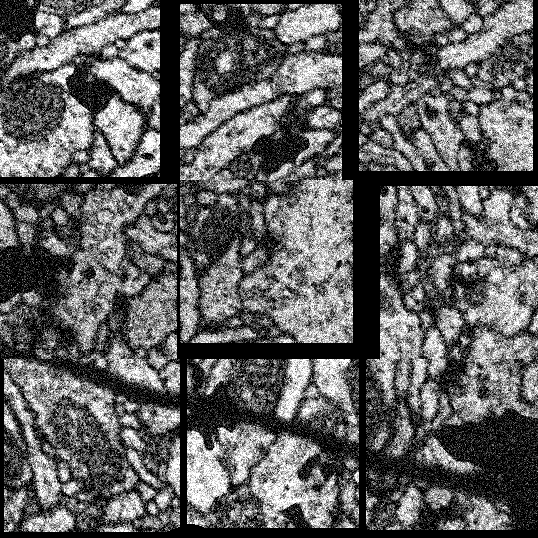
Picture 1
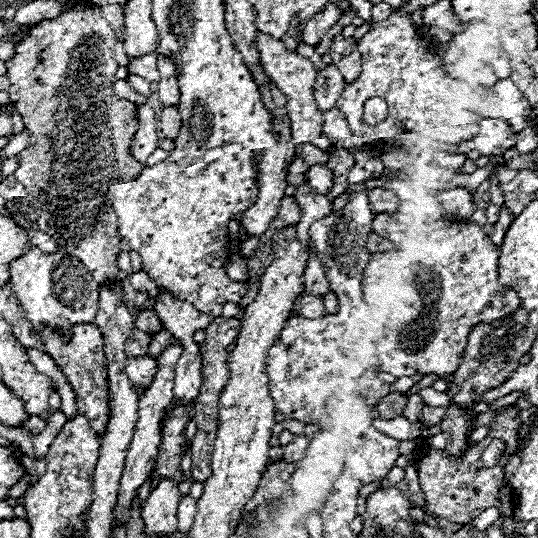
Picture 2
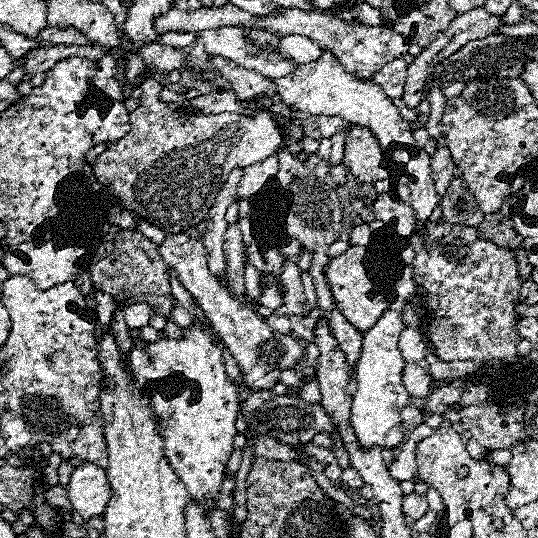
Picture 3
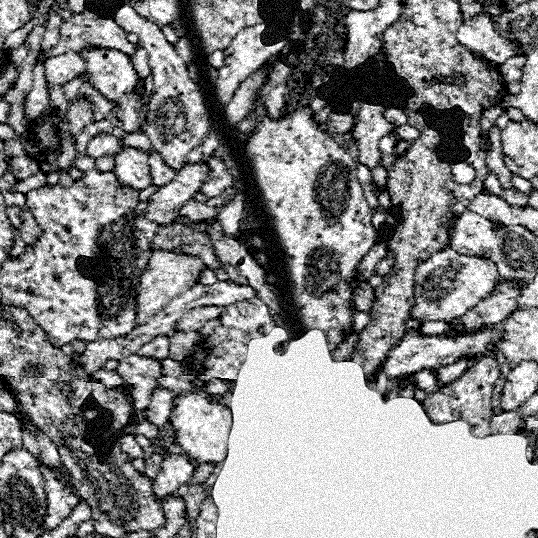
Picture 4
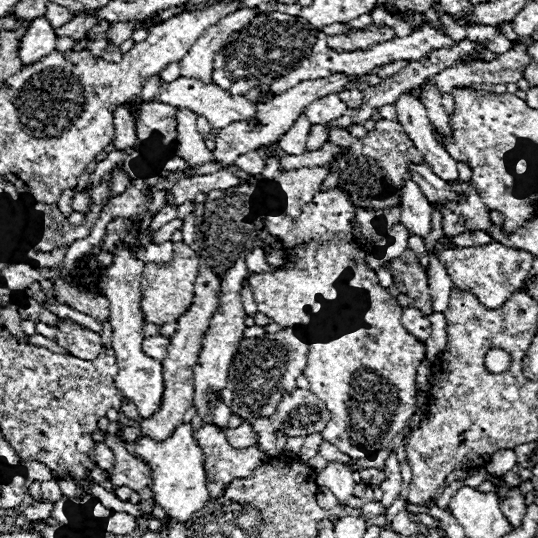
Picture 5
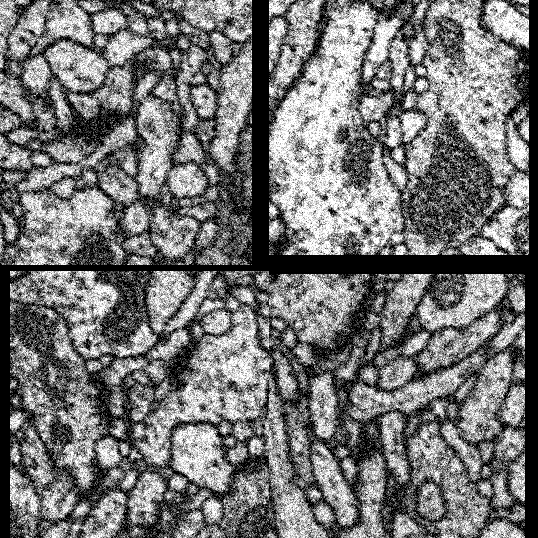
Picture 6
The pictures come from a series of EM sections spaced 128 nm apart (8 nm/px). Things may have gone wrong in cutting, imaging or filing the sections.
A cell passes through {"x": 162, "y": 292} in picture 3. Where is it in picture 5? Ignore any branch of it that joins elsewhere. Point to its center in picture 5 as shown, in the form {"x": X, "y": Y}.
{"x": 407, "y": 274}

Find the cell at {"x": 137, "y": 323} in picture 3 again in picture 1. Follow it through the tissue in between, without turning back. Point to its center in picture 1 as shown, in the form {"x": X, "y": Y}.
{"x": 435, "y": 352}

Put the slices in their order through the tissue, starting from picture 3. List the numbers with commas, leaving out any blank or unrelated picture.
3, 5, 1, 4, 6, 2

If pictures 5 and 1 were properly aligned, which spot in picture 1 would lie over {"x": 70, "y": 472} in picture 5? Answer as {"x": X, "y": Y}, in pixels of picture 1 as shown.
{"x": 81, "y": 441}

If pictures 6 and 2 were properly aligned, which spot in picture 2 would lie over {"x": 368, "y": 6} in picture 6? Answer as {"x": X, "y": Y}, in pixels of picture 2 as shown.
{"x": 176, "y": 9}

